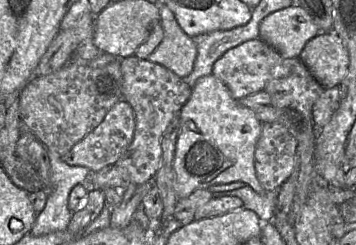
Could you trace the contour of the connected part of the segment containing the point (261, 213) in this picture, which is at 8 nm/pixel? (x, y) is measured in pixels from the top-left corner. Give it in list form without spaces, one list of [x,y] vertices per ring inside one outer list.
[[[244,185],[242,188],[226,191],[216,192],[213,198],[235,196],[242,200],[243,207],[254,211],[261,221],[268,222],[272,219],[275,211],[276,199],[278,191],[266,191],[259,194],[248,185]]]

